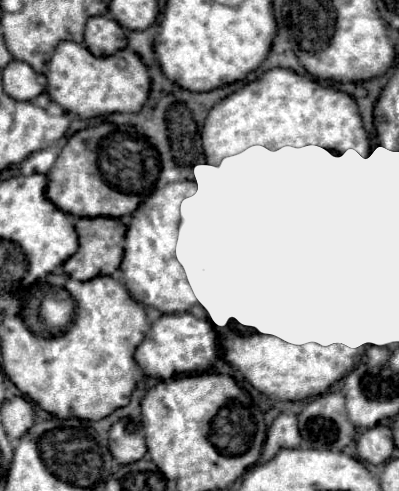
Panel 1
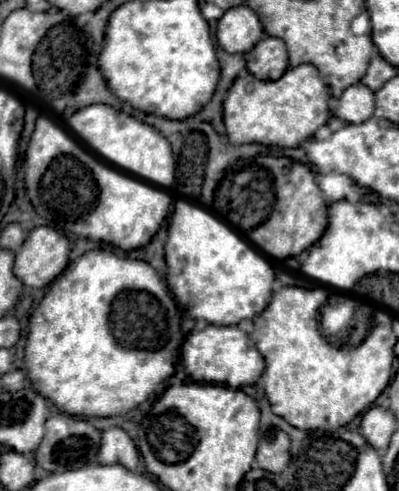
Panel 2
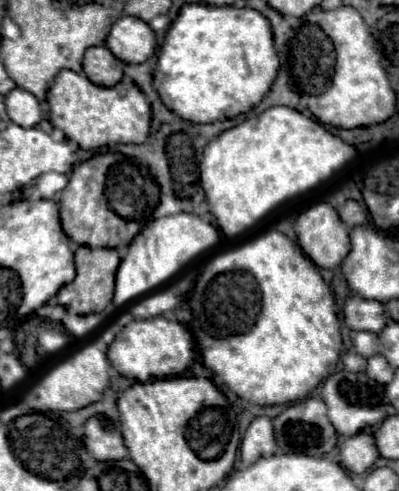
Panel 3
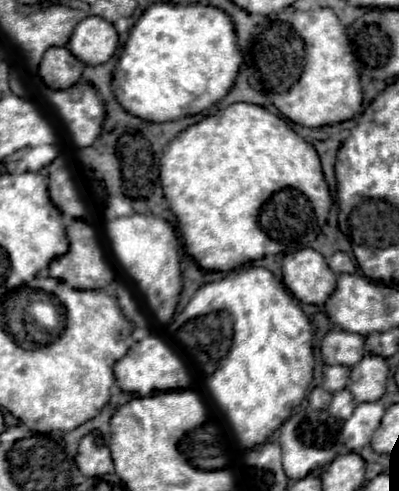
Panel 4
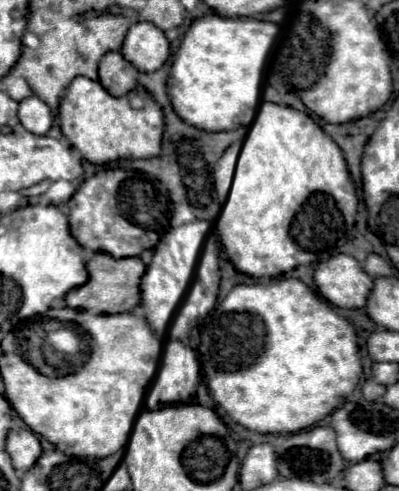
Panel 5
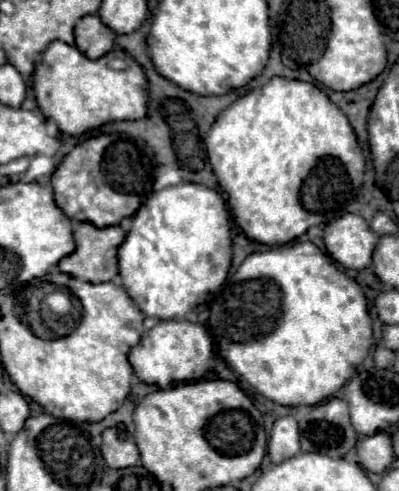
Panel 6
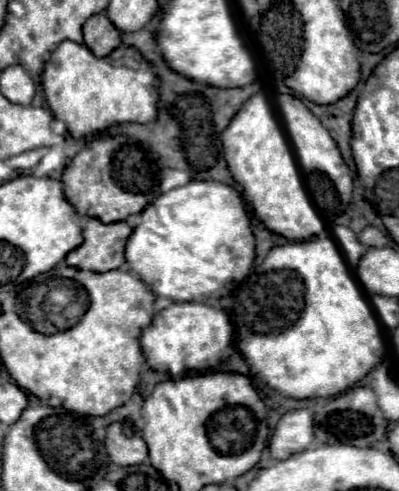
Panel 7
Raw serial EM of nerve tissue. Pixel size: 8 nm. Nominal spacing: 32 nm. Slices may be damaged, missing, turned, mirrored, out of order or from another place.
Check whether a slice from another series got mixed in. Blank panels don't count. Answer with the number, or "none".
none

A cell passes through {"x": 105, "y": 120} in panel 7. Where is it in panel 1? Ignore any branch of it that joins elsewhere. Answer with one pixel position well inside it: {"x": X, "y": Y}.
{"x": 86, "y": 85}

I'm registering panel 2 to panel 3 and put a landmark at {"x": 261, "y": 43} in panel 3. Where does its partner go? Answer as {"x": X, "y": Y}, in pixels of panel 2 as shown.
{"x": 120, "y": 37}

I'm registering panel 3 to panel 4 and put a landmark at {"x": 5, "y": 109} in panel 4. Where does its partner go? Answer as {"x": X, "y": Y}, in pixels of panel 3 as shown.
{"x": 10, "y": 138}

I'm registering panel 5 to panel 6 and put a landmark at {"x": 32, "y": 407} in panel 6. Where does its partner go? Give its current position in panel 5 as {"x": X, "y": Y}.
{"x": 42, "y": 445}

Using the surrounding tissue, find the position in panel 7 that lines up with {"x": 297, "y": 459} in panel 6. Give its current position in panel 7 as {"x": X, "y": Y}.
{"x": 311, "y": 452}

